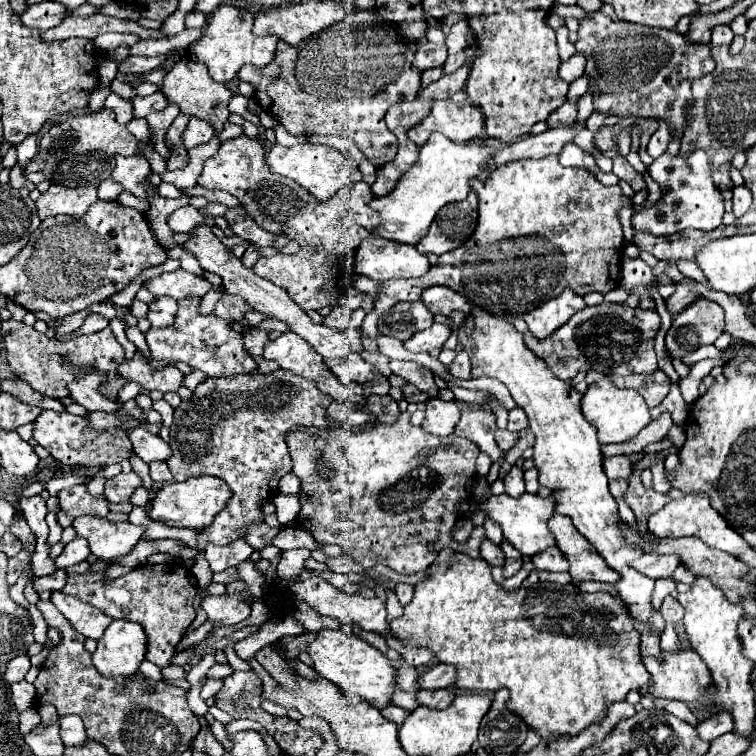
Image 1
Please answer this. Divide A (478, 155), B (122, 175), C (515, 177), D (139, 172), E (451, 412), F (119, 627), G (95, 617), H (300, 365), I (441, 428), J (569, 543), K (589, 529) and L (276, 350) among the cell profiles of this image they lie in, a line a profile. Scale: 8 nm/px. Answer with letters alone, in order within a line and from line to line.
A
B D
C
E I
F
G
H L
J
K

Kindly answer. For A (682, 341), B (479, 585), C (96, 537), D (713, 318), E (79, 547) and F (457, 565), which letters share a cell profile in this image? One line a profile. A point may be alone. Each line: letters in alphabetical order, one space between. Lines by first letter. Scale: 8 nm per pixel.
A D
B F
C
E

